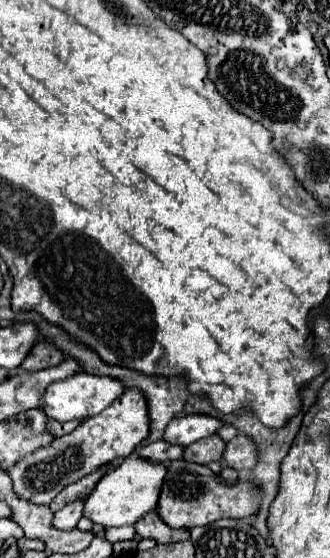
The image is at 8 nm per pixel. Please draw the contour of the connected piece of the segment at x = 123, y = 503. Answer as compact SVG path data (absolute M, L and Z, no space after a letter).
M126 457L98 481L92 495L86 501L84 515L102 527L136 525L136 521L142 519L146 513L156 511L164 477L166 467L162 463L148 461L144 457Z

